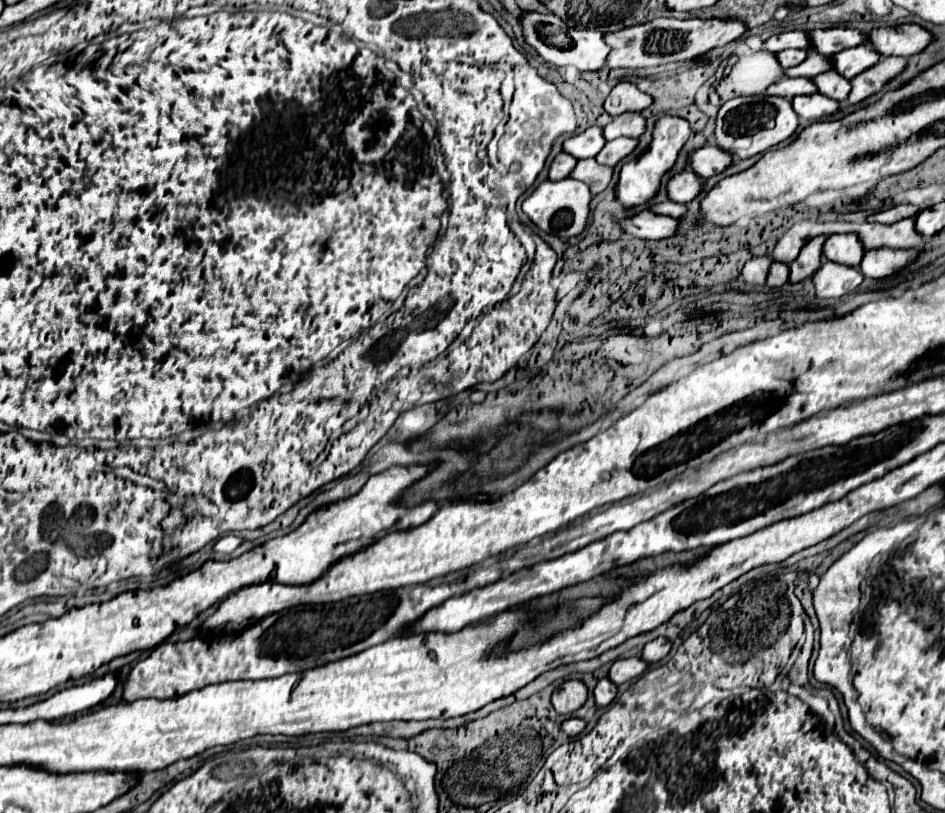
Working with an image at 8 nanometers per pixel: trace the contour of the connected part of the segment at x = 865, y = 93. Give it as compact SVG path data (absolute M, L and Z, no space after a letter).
M888 56L882 58L874 68L858 74L856 78L852 78L852 92L848 96L848 104L860 104L862 100L866 100L872 94L878 94L890 80L894 80L896 76L900 76L906 70L908 60L906 58L896 58L896 56Z

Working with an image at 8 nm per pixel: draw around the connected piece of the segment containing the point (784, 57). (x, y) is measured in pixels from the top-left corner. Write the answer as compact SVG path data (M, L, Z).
M784 50L784 52L778 52L778 62L786 70L792 66L798 66L802 60L806 60L806 56L808 56L806 50Z

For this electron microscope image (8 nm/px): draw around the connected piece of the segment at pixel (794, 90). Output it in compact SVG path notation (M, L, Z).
M784 78L768 88L768 94L772 96L784 96L784 98L794 98L800 94L816 94L818 88L810 78Z

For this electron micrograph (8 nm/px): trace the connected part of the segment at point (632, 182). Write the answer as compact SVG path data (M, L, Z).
M664 116L656 122L656 128L654 128L654 134L652 134L652 142L648 146L648 150L642 154L642 158L638 158L636 164L624 164L622 170L620 170L620 182L616 186L616 196L620 200L620 204L630 210L630 208L636 208L648 200L652 200L658 190L660 190L660 182L662 182L662 176L674 168L676 160L678 160L678 154L682 150L682 146L686 144L688 136L690 136L690 126L686 120L678 118L678 116Z

